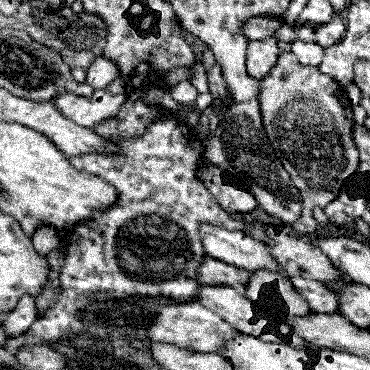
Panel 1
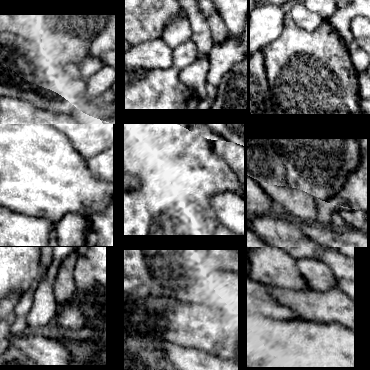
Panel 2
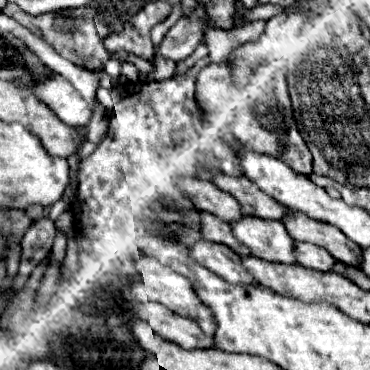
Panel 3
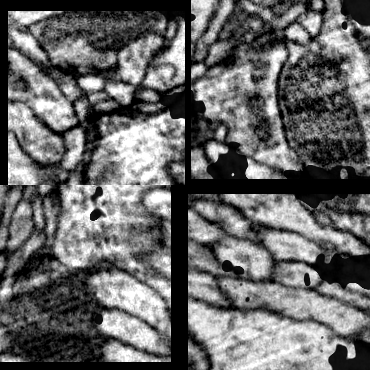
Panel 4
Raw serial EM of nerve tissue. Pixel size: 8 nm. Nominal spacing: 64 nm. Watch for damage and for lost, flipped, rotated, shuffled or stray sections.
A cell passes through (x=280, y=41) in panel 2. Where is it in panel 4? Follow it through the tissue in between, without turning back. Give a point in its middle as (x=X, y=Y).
(x=336, y=119)

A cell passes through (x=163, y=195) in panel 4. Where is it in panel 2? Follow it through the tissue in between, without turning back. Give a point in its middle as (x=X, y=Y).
(x=239, y=214)

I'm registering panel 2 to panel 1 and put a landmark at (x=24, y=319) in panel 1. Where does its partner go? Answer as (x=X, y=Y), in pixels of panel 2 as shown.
(x=41, y=317)

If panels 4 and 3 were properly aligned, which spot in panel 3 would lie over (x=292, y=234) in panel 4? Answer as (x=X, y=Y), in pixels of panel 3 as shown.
(x=301, y=209)

